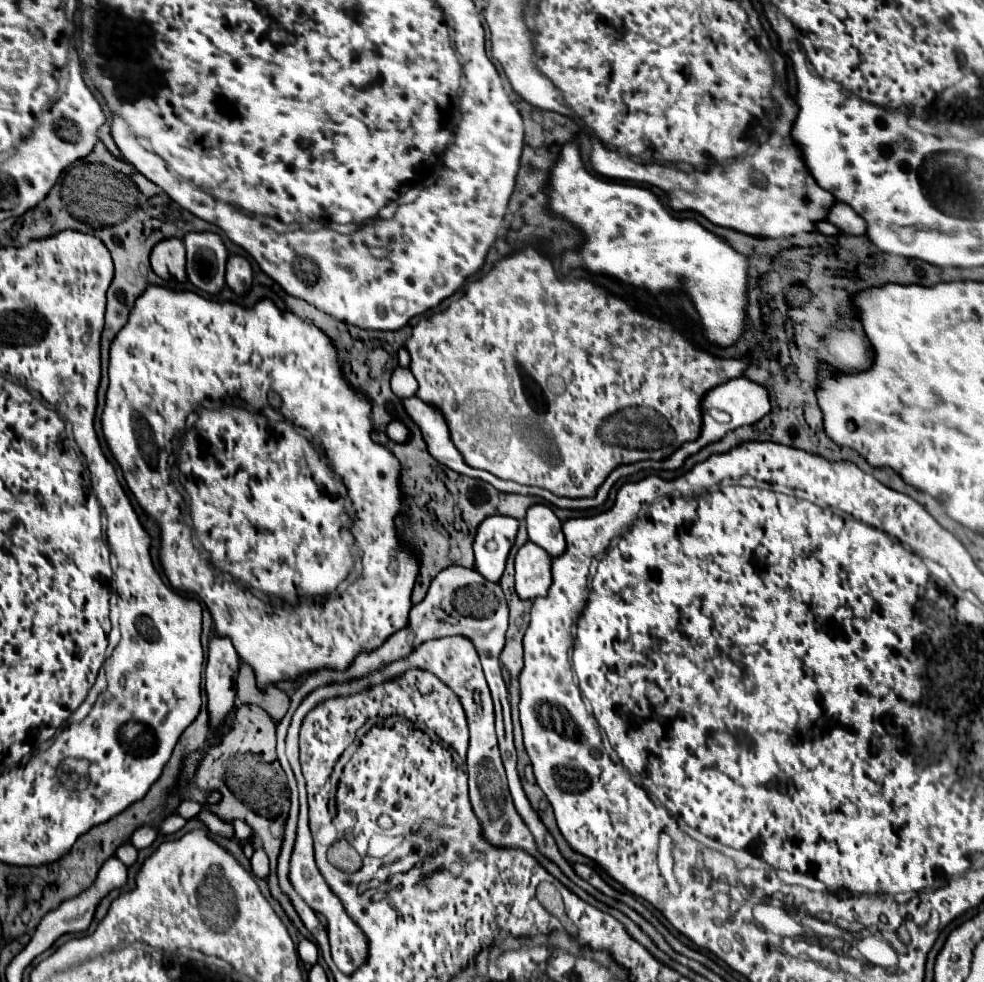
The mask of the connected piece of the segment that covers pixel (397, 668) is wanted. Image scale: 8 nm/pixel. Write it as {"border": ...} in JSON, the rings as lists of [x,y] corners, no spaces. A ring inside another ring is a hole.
{"border":[[[449,636],[449,638],[437,638],[437,640],[427,640],[423,644],[419,644],[409,656],[395,660],[391,664],[387,664],[387,668],[373,672],[371,676],[363,676],[363,678],[355,678],[349,680],[349,684],[353,682],[369,682],[369,684],[379,684],[383,680],[395,678],[399,672],[405,672],[407,668],[423,668],[433,672],[435,676],[439,676],[461,700],[467,720],[469,720],[469,732],[471,732],[471,740],[469,740],[469,752],[467,752],[467,776],[469,776],[469,798],[471,798],[471,806],[473,812],[481,824],[483,830],[483,838],[487,844],[495,846],[495,848],[513,848],[513,850],[525,850],[527,854],[535,856],[535,860],[539,864],[543,864],[543,868],[547,872],[551,872],[551,876],[555,876],[563,886],[573,888],[573,882],[563,878],[563,872],[551,864],[551,860],[547,860],[545,856],[539,856],[539,850],[535,848],[535,840],[529,832],[529,828],[523,824],[521,816],[517,814],[509,788],[507,788],[507,778],[505,778],[505,768],[501,764],[501,756],[499,756],[499,746],[497,746],[497,736],[495,736],[495,714],[493,714],[493,702],[491,702],[491,694],[481,670],[481,662],[479,656],[475,652],[475,646],[471,644],[471,640],[463,638],[463,636]]]}

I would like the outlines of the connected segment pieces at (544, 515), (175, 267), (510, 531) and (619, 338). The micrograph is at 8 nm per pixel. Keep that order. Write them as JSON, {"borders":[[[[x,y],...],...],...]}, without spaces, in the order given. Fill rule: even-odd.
{"borders":[[[[535,504],[527,510],[527,534],[529,540],[541,546],[551,558],[565,552],[565,540],[561,532],[561,522],[553,514],[553,510],[545,504]]],[[[163,240],[151,252],[151,270],[163,280],[185,282],[185,248],[181,240]]],[[[489,516],[477,528],[477,536],[473,542],[475,570],[485,580],[501,580],[507,554],[515,542],[517,528],[519,520],[509,520],[509,516]]],[[[527,244],[525,248],[501,258],[487,274],[483,274],[479,280],[471,282],[467,286],[467,292],[451,302],[451,306],[431,318],[423,318],[415,328],[411,338],[405,344],[411,364],[409,370],[419,382],[419,388],[415,396],[419,396],[425,404],[431,404],[437,408],[451,432],[451,440],[455,448],[461,452],[465,464],[471,468],[481,468],[491,474],[495,474],[501,480],[513,480],[525,486],[539,486],[555,496],[565,496],[565,498],[589,498],[595,496],[599,484],[619,466],[619,464],[631,464],[639,460],[663,460],[669,458],[677,448],[681,448],[685,442],[691,442],[699,436],[701,432],[701,400],[703,396],[737,376],[743,376],[743,372],[749,366],[749,358],[717,358],[711,352],[705,352],[697,348],[687,336],[685,330],[677,330],[669,318],[659,310],[639,310],[637,304],[631,298],[619,298],[603,290],[601,286],[593,284],[589,278],[559,278],[555,274],[553,262],[549,256],[541,252],[537,244]]]]}

